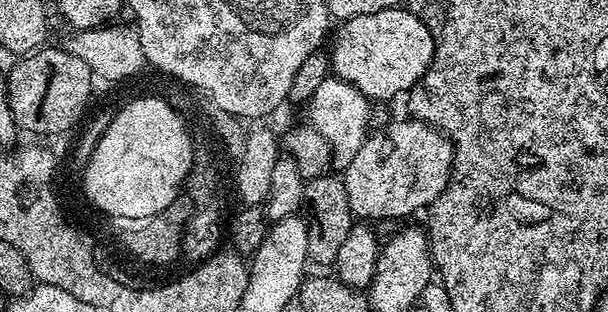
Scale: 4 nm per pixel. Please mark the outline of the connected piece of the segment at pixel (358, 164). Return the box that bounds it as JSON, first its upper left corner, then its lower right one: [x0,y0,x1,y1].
[343,116,452,220]

